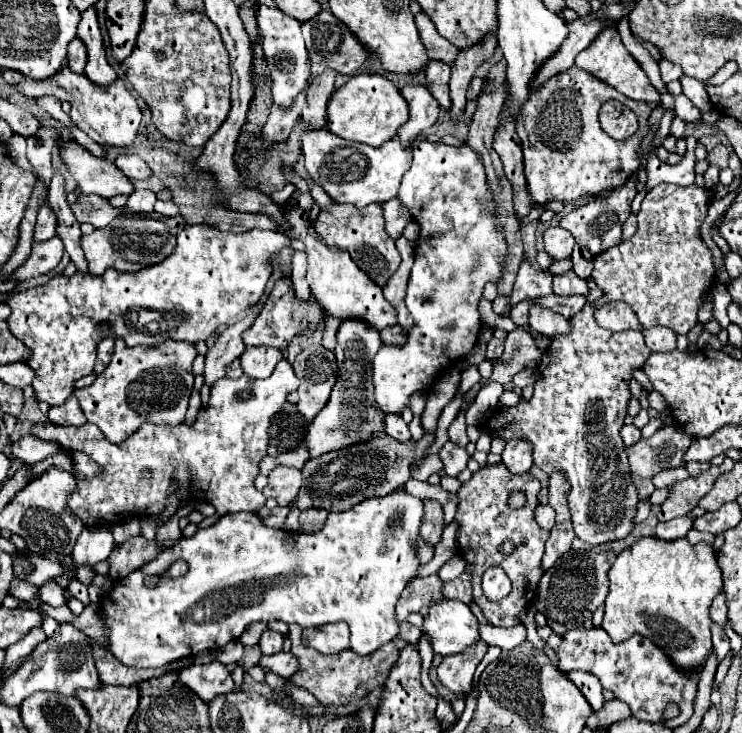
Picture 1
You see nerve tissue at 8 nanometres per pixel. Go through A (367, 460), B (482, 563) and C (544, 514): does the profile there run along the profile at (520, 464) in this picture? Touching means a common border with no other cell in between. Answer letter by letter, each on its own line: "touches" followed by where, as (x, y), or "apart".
A: apart
B: touches (513, 473)
C: apart

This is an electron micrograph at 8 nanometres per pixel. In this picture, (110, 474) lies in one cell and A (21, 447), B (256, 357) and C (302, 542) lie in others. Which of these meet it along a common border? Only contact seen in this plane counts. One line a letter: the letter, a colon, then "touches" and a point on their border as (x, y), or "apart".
A: touches (48, 441)
B: touches (263, 378)
C: touches (237, 512)

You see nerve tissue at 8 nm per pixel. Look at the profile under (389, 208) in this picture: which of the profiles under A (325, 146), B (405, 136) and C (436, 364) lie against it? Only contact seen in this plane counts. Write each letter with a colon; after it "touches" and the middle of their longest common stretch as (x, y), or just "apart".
A: touches (389, 199)
B: apart
C: touches (406, 207)

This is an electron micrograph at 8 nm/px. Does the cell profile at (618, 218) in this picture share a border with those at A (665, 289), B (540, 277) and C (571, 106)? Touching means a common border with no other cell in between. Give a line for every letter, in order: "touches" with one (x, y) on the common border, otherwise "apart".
A: touches (607, 249)
B: apart
C: touches (614, 188)

